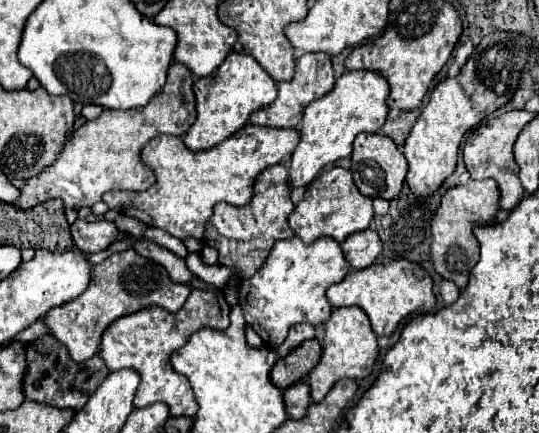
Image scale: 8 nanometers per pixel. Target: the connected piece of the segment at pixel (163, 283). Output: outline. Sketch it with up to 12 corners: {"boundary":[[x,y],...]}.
{"boundary":[[131,248],[95,264],[89,288],[43,320],[73,360],[111,322],[191,288]]}

